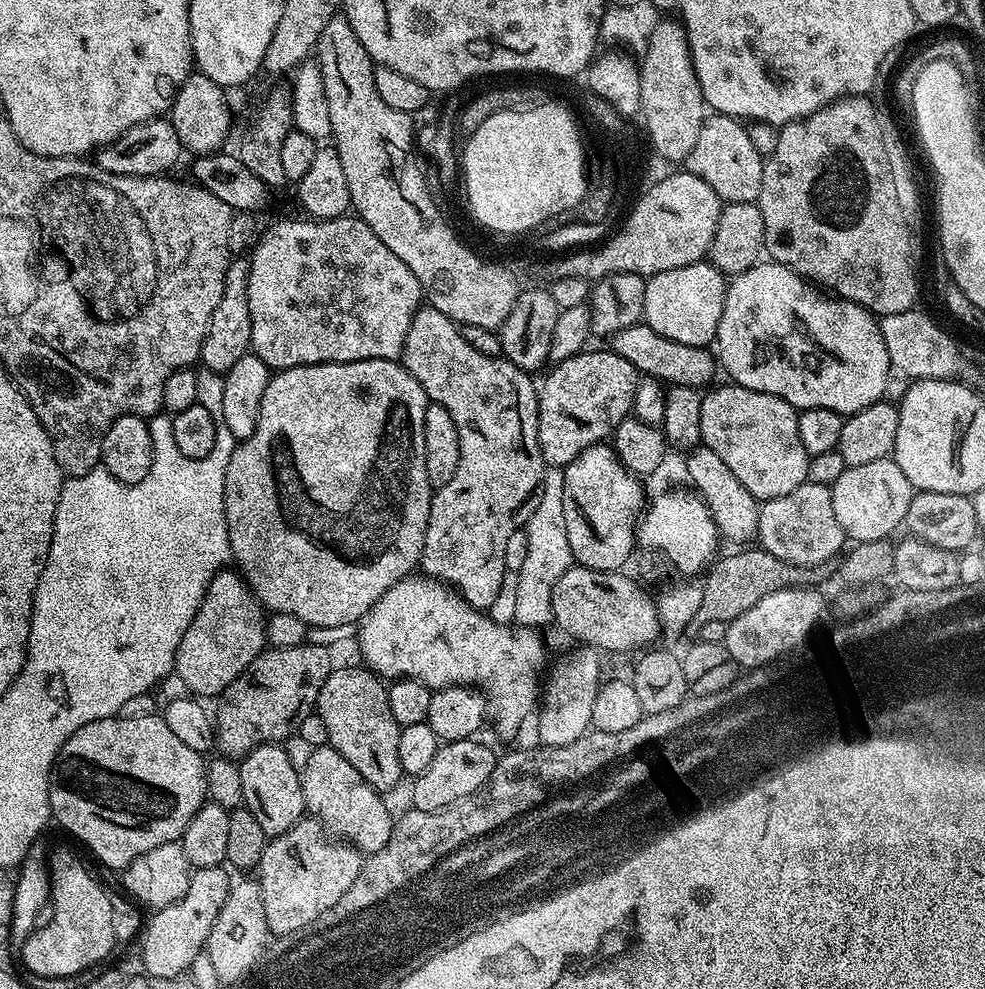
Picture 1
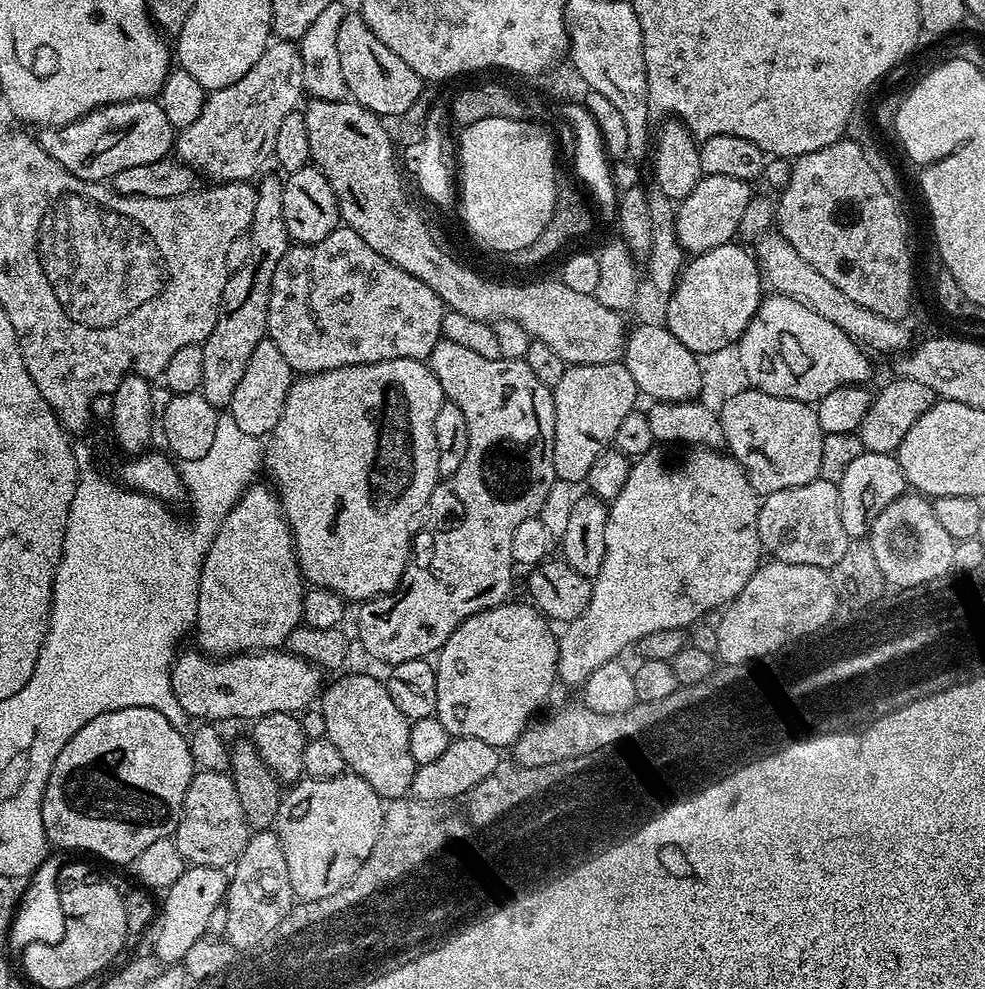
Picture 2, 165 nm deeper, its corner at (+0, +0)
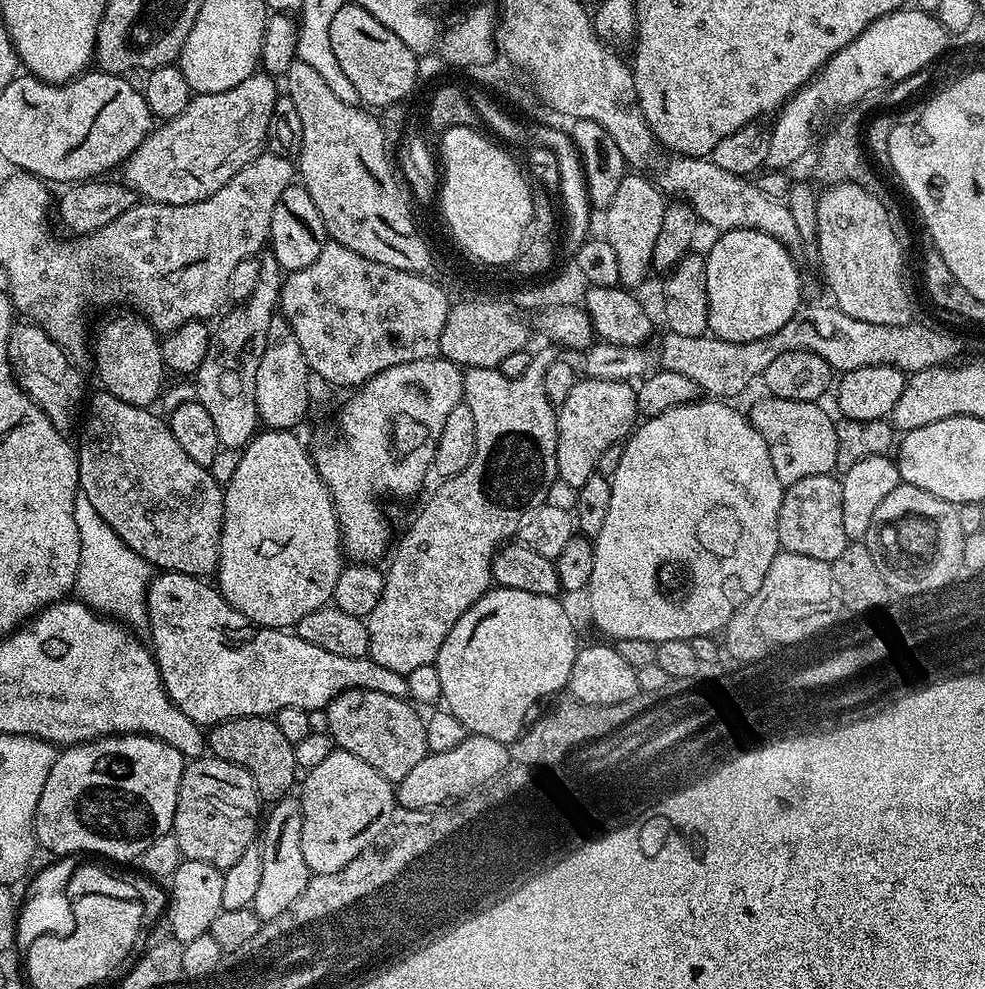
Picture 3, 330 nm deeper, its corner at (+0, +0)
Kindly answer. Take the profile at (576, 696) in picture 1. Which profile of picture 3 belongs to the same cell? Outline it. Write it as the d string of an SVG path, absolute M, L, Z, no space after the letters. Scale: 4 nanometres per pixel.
M701 398L693 400L690 404L682 406L674 406L670 410L666 410L657 416L647 417L629 435L628 439L623 441L624 449L622 450L622 462L618 462L618 470L614 470L614 474L610 477L612 481L612 489L610 490L610 510L606 513L606 523L602 525L602 530L598 530L598 534L594 538L592 549L594 550L594 570L590 570L590 582L586 589L586 597L588 596L588 612L592 615L592 620L596 623L596 628L606 635L612 636L613 641L625 640L626 638L642 638L659 642L662 640L692 640L696 636L710 636L719 633L728 627L730 618L735 614L736 609L741 604L752 597L754 590L758 590L758 586L762 586L762 578L766 578L766 570L770 570L770 562L774 562L777 552L781 551L780 539L778 538L778 510L782 510L782 498L784 497L784 489L786 485L778 482L778 474L774 474L774 462L770 458L770 450L766 446L766 438L762 438L762 434L758 434L758 430L752 425L751 419L747 415L744 416L736 408L731 408L731 403L725 402L720 398Z

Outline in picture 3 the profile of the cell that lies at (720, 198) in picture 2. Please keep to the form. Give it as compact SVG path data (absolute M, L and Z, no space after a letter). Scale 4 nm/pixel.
M901 6L895 12L878 18L858 38L831 56L819 72L792 95L779 112L775 113L776 125L770 128L770 150L766 150L766 165L772 170L788 170L808 151L813 151L818 140L816 128L825 127L828 113L851 109L871 92L887 89L902 82L915 72L925 71L948 48L950 33L940 25L930 12L921 12L915 6Z

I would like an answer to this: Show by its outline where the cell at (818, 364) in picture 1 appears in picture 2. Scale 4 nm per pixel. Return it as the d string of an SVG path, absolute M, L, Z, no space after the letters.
M765 295L750 326L738 341L742 367L749 385L766 394L812 404L830 390L847 384L864 384L872 372L869 353L834 322L789 296Z

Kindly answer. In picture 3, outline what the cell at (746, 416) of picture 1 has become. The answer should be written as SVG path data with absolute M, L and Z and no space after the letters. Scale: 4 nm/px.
M771 394L764 397L753 406L750 411L752 425L766 438L766 446L770 450L770 458L774 462L774 474L778 474L778 482L790 485L802 482L802 478L829 475L835 469L838 458L838 434L836 433L836 420L828 417L820 409L819 403L810 400L787 400Z

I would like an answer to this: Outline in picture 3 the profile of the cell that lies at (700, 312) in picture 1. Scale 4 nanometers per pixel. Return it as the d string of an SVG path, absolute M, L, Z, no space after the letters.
M739 228L719 233L712 249L706 252L706 298L708 299L708 332L726 342L754 342L782 330L802 307L800 272L792 261L789 245L770 238L762 230Z

